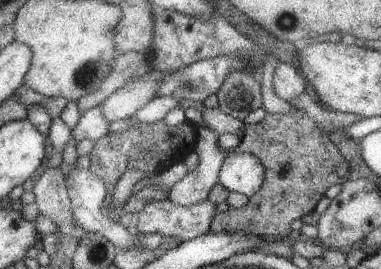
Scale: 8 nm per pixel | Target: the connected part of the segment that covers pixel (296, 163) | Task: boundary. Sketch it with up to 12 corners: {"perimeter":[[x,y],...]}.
{"perimeter":[[305,110],[263,114],[237,149],[266,168],[211,233],[295,234],[356,177]]}

